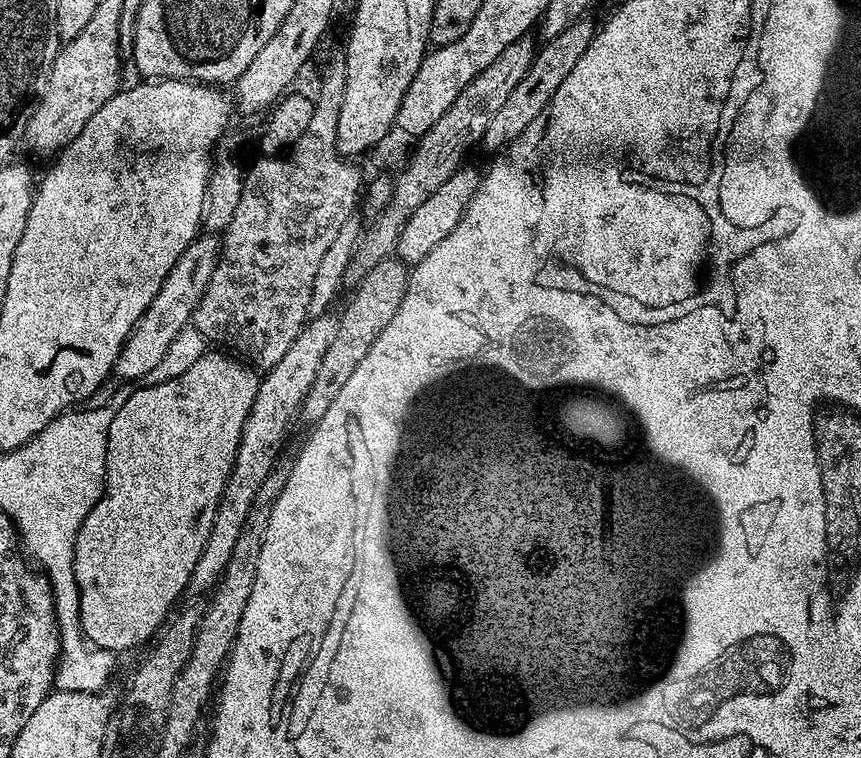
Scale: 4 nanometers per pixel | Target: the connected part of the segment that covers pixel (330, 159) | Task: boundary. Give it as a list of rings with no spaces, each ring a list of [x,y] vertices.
[[[337,54],[328,64],[320,80],[320,93],[315,93],[310,126],[291,148],[283,154],[268,154],[244,173],[242,198],[238,211],[230,218],[230,226],[222,236],[220,261],[210,282],[204,287],[192,312],[191,327],[197,328],[205,341],[243,358],[260,370],[272,368],[290,350],[290,342],[298,338],[310,317],[310,290],[314,274],[322,262],[322,254],[330,250],[330,242],[338,238],[338,230],[353,219],[356,199],[361,199],[360,172],[351,159],[342,155],[338,147],[338,114],[344,101],[346,62]]]

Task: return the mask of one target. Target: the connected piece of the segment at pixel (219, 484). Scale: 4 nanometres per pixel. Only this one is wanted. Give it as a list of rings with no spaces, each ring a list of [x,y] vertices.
[[[208,350],[202,358],[198,358],[198,362],[194,362],[194,366],[190,366],[190,370],[186,370],[186,374],[178,374],[178,378],[170,378],[161,384],[137,387],[140,388],[137,392],[129,391],[126,402],[114,414],[114,422],[110,422],[110,434],[106,442],[104,492],[100,496],[100,501],[94,506],[94,510],[90,510],[86,522],[82,522],[74,546],[74,578],[78,582],[80,591],[80,625],[84,637],[95,648],[110,650],[117,654],[128,652],[131,648],[142,647],[143,649],[165,627],[166,621],[173,615],[177,607],[176,599],[188,592],[190,574],[194,574],[194,566],[198,566],[198,558],[202,558],[202,550],[210,538],[210,530],[214,530],[214,516],[220,500],[224,497],[224,487],[232,473],[232,467],[236,465],[242,426],[258,394],[261,377],[255,374],[257,375],[243,359],[224,350]]]

